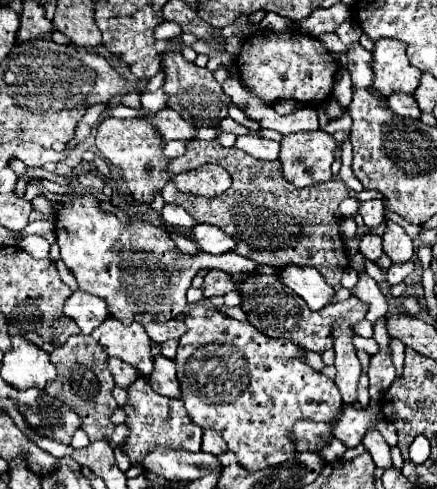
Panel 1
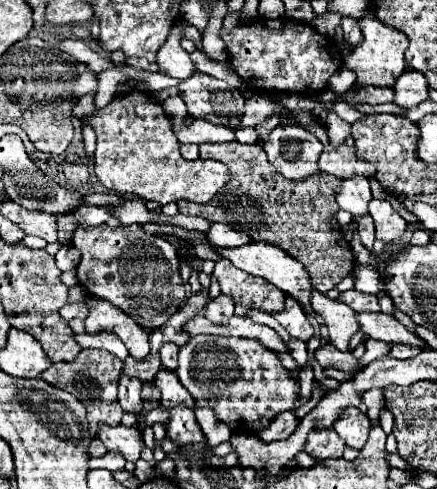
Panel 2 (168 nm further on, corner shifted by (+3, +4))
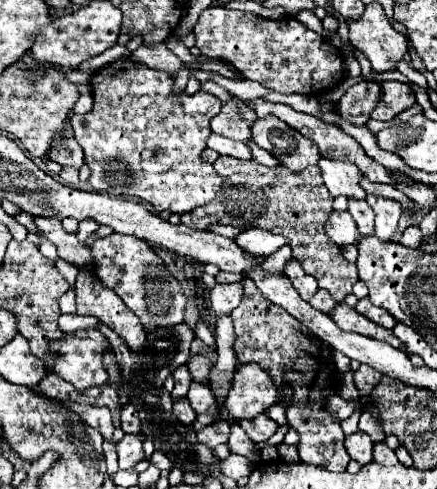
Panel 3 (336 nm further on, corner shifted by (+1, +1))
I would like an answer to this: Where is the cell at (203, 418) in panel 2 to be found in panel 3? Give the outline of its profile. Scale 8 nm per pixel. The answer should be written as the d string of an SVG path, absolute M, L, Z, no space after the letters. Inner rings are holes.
M192 381L186 399L190 401L190 405L192 405L192 409L194 409L196 413L218 413L218 411L216 411L214 393L212 393L212 389L210 389L206 383L196 383L196 381Z

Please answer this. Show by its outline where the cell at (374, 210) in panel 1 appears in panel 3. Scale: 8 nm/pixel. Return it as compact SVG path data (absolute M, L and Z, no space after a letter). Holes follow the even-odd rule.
M320 157L318 161L324 185L328 187L328 191L332 193L332 197L338 195L346 195L346 197L358 197L364 199L366 193L362 191L360 183L358 183L358 167L354 167L352 163L342 163L342 161L330 161Z

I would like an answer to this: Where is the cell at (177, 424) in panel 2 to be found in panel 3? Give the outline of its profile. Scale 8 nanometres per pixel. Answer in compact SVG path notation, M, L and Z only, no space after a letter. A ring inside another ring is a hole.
M220 419L220 421L204 427L202 431L198 431L198 441L208 445L210 449L214 449L220 443L228 443L228 437L230 437L230 423L224 419Z

